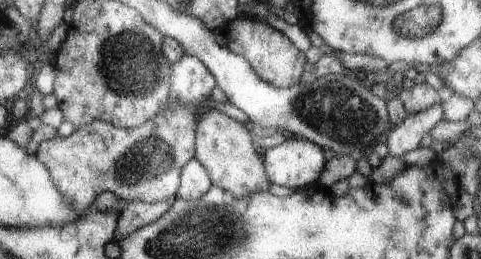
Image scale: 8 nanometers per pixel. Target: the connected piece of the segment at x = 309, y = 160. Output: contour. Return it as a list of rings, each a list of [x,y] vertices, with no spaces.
[[[286,134],[284,142],[261,151],[261,159],[269,182],[291,191],[315,183],[327,161],[320,146]]]

